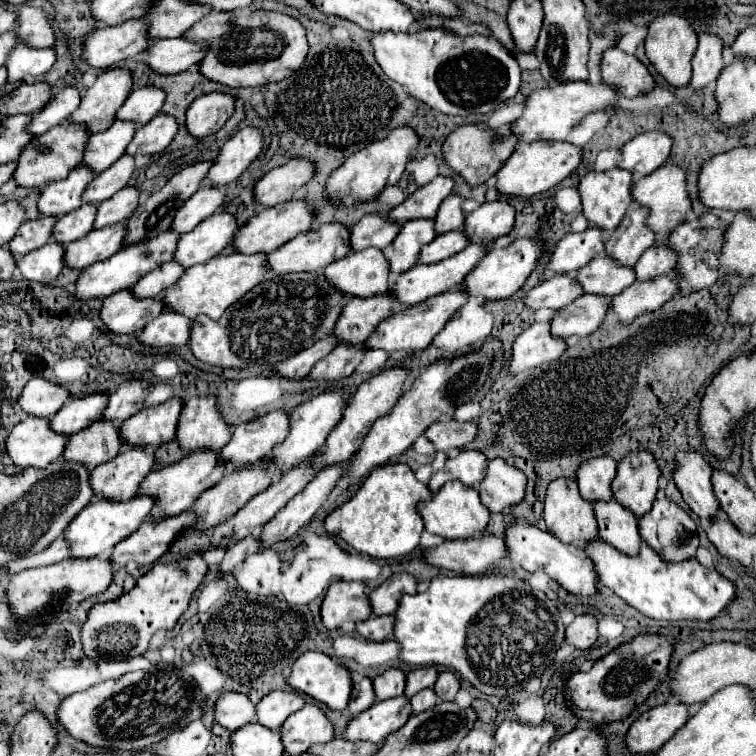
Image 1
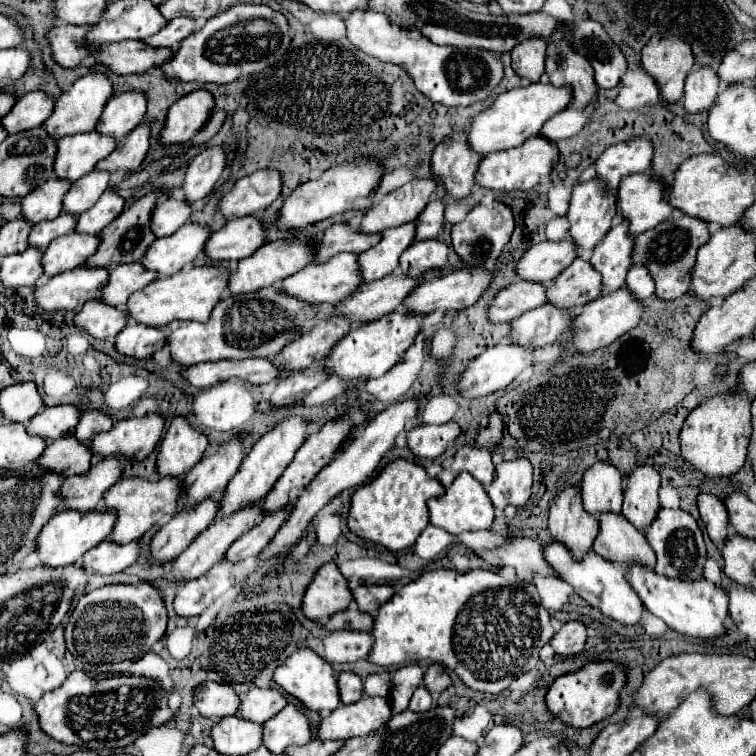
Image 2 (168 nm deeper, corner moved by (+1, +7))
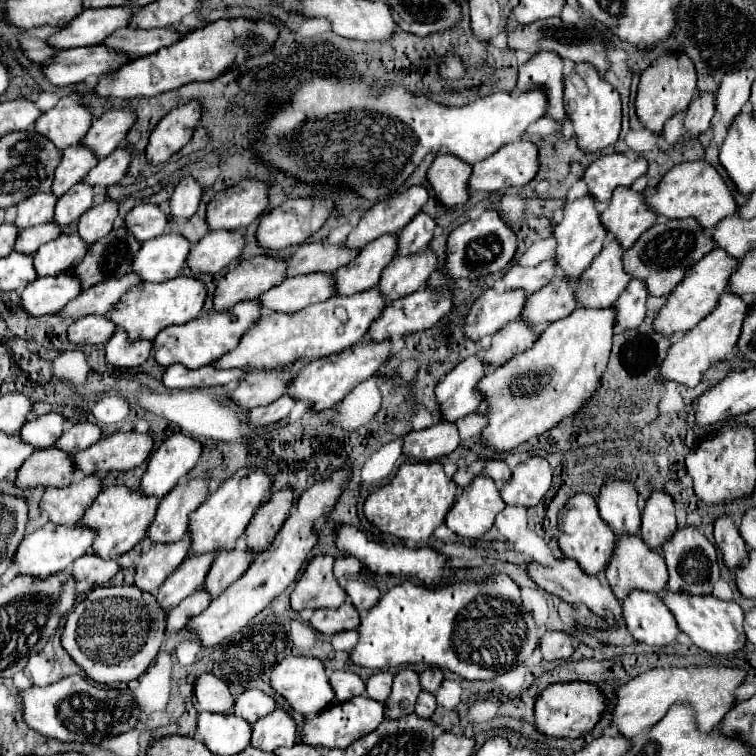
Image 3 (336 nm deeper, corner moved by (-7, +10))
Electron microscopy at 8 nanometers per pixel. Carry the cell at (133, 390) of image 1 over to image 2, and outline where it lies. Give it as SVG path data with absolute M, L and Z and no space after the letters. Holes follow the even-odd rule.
M90 409L90 411L82 413L74 435L78 437L78 441L86 443L86 441L92 439L92 435L108 431L112 425L114 425L114 417L110 417L102 409Z

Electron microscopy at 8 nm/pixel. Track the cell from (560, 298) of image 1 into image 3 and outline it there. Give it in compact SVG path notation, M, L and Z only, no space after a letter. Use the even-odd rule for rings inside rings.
M522 290L482 292L466 316L464 336L472 342L478 342L488 334L498 332L502 326L506 326L506 322L520 318L524 302L526 294Z

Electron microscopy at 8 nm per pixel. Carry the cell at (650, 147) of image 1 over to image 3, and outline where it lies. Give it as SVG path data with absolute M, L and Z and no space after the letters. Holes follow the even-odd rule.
M606 154L592 162L582 180L586 182L588 194L594 202L604 204L612 198L612 192L618 186L630 188L636 178L646 174L648 162L642 156L634 154Z

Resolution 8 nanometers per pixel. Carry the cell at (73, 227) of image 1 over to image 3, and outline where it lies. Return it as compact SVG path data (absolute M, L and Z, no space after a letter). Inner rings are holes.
M50 222L50 224L42 224L42 226L34 226L30 230L22 230L16 238L14 250L20 254L34 254L42 244L58 238L62 234L62 230Z

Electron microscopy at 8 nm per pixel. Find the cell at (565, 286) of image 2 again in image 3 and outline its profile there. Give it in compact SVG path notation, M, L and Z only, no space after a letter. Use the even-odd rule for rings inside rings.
M554 278L548 286L526 298L520 318L526 320L526 324L542 326L542 322L566 318L574 308L578 308L574 298L574 282L568 278Z

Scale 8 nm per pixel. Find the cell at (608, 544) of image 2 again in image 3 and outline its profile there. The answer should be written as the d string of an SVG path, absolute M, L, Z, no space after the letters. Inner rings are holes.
M624 534L624 538L622 536L618 538L614 556L610 558L610 564L606 568L606 578L608 578L608 584L614 592L614 596L622 602L626 598L626 594L630 594L630 590L646 590L646 592L654 592L654 594L662 592L668 582L668 572L666 572L666 562L664 562L662 554L648 550L640 536Z

